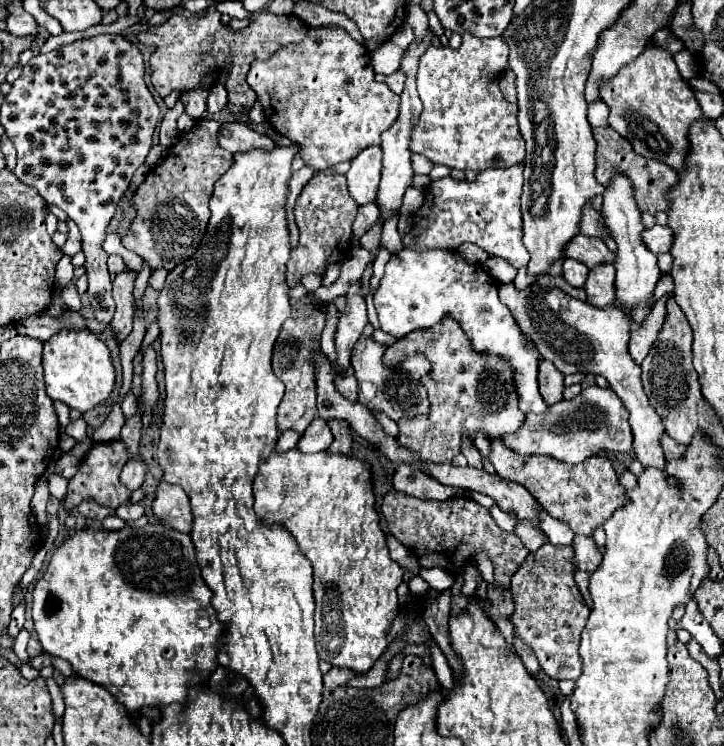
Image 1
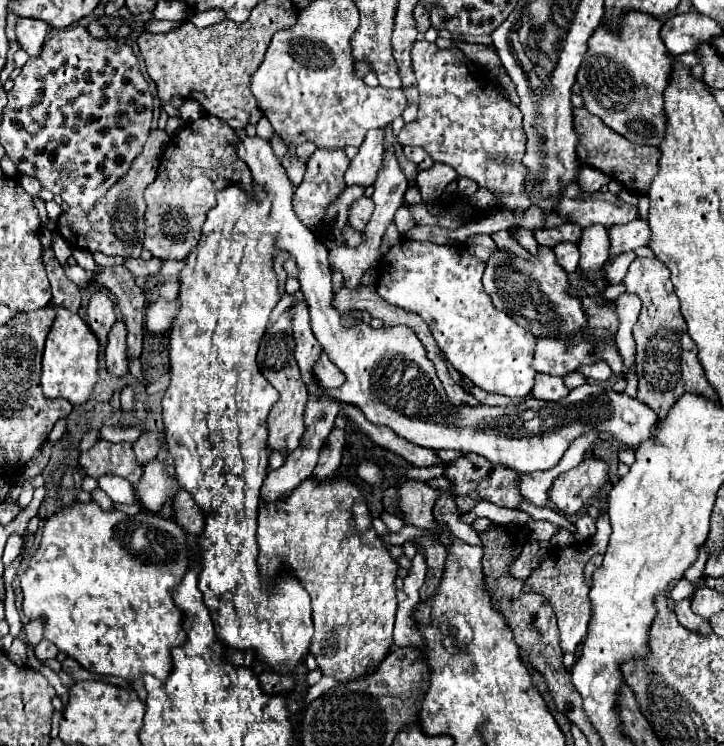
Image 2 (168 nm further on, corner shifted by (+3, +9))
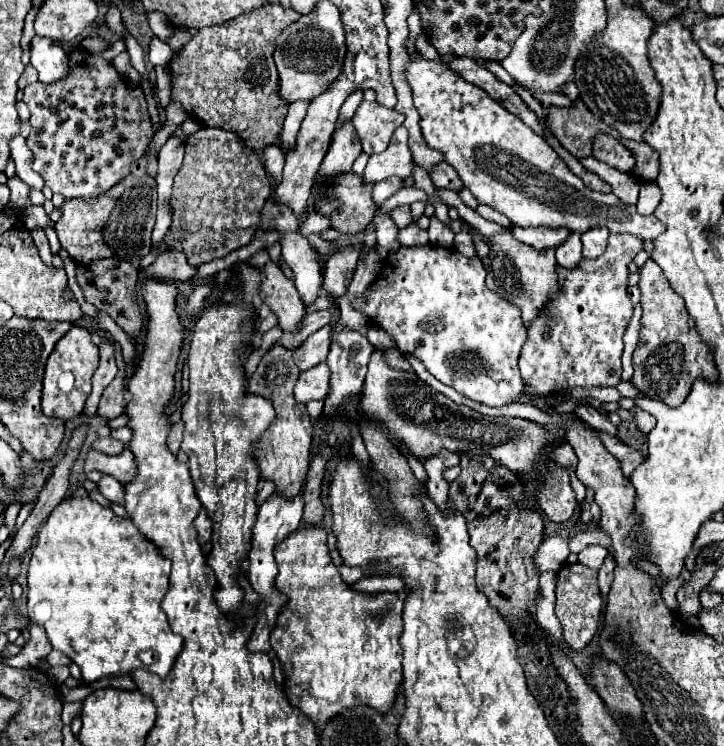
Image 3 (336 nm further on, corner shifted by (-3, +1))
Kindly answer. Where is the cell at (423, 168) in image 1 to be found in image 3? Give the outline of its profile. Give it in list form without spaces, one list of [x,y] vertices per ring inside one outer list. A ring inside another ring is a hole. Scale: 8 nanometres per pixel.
[[[442,162],[440,166],[436,166],[432,172],[432,182],[438,186],[438,188],[448,188],[448,190],[454,190],[454,192],[460,192],[462,190],[462,182],[460,182],[460,176],[456,174],[456,170],[452,170],[446,162]]]

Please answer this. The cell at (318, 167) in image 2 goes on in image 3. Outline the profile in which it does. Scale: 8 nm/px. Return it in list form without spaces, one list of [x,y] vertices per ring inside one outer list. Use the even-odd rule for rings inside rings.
[[[346,120],[332,136],[332,144],[328,148],[328,154],[320,166],[322,176],[336,176],[342,172],[350,172],[354,160],[360,156],[362,144],[356,136],[356,130],[350,120]]]

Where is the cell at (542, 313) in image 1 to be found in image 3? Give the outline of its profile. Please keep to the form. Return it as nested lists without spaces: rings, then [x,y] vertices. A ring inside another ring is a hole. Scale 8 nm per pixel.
[[[508,230],[496,236],[490,236],[490,252],[482,258],[486,268],[486,284],[492,292],[500,294],[502,298],[510,300],[514,306],[520,308],[524,324],[528,326],[530,320],[538,316],[550,294],[558,292],[558,278],[556,278],[556,258],[554,250],[536,250],[518,242]]]

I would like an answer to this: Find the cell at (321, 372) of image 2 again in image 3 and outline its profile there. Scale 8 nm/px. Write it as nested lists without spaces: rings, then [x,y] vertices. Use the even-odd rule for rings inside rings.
[[[322,362],[306,372],[300,372],[300,378],[294,386],[296,402],[310,402],[310,400],[324,400],[330,390],[330,368]]]

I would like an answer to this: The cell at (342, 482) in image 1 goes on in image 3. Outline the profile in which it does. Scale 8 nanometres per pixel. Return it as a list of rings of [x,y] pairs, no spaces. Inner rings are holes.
[[[312,526],[312,528],[298,528],[296,532],[292,532],[286,540],[282,540],[276,550],[274,550],[274,558],[276,558],[276,564],[278,564],[278,578],[276,578],[276,588],[282,592],[282,594],[288,594],[288,604],[282,608],[280,612],[280,618],[278,618],[278,626],[272,630],[270,634],[270,644],[284,668],[284,690],[286,690],[286,696],[290,700],[290,704],[294,708],[298,708],[302,714],[306,714],[316,730],[324,730],[326,722],[330,722],[332,718],[336,718],[336,714],[340,714],[342,710],[348,710],[352,706],[370,706],[374,708],[376,712],[380,714],[388,714],[388,710],[392,708],[394,700],[396,700],[396,694],[398,694],[398,688],[400,688],[400,682],[402,682],[402,654],[400,654],[400,634],[402,634],[402,600],[396,596],[396,594],[390,594],[390,592],[384,592],[384,594],[360,594],[360,592],[354,592],[348,584],[342,582],[340,574],[338,574],[338,568],[332,564],[330,560],[330,554],[328,554],[328,546],[326,546],[326,532],[324,528],[320,526]],[[386,606],[390,606],[388,614],[384,620],[376,620],[372,614],[378,614],[382,612]]]

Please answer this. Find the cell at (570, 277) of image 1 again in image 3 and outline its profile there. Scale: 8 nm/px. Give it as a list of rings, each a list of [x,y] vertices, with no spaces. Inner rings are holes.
[[[572,232],[568,236],[568,242],[562,242],[556,248],[556,260],[560,266],[564,268],[574,268],[582,258],[582,242],[580,242],[580,234]]]

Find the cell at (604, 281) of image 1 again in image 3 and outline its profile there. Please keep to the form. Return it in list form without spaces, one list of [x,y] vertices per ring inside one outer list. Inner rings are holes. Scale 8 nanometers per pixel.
[[[594,226],[592,230],[586,230],[582,234],[582,254],[584,254],[584,258],[598,258],[606,248],[608,236],[610,236],[610,232],[604,230],[602,226]]]

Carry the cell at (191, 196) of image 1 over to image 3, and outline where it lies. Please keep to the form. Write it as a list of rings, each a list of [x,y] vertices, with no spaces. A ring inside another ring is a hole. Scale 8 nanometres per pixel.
[[[200,128],[188,138],[184,164],[174,178],[170,198],[174,216],[172,230],[168,232],[170,248],[184,252],[190,266],[224,258],[254,238],[260,226],[260,212],[270,194],[264,164],[254,150],[246,148],[232,132]],[[180,220],[184,220],[184,224],[180,224]]]

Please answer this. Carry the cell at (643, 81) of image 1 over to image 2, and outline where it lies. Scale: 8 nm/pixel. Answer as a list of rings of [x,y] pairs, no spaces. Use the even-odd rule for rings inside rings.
[[[642,12],[624,14],[620,20],[620,36],[612,36],[606,26],[598,26],[588,40],[588,52],[578,70],[586,110],[596,114],[608,128],[616,130],[634,144],[662,144],[666,134],[664,90],[672,74],[672,56],[662,44],[662,22]]]

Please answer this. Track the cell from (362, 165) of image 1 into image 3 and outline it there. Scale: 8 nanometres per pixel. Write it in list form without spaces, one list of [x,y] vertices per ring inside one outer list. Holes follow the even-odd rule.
[[[400,126],[390,140],[390,146],[380,152],[370,156],[368,166],[364,170],[364,182],[380,182],[390,176],[398,178],[408,178],[414,170],[412,164],[412,152],[408,148],[408,130]]]

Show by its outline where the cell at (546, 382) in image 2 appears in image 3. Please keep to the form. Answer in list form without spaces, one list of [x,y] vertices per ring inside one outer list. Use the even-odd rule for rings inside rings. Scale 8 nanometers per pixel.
[[[580,406],[580,408],[576,408],[574,414],[580,416],[580,418],[584,418],[584,422],[588,422],[592,428],[596,428],[600,432],[606,432],[612,438],[618,438],[618,428],[608,420],[608,416],[600,414],[598,410],[594,410],[590,406]]]

